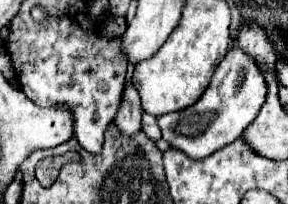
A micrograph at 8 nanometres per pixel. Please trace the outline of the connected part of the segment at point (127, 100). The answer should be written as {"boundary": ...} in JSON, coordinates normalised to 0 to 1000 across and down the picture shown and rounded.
{"boundary":[[[434,392],[434,471],[420,480],[420,529],[399,569],[399,608],[413,637],[441,667],[462,667],[490,627],[490,510],[483,510],[483,451],[455,412],[455,392]]]}

